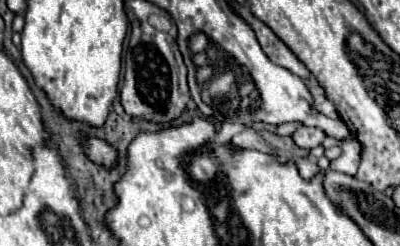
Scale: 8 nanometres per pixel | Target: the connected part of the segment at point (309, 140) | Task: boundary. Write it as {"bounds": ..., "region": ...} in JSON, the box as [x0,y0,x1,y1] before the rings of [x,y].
{"bounds":[293,128,325,150],"region":[[[299,128],[293,132],[293,142],[299,146],[299,148],[305,148],[305,150],[311,150],[315,146],[319,146],[323,142],[325,134],[319,132],[319,128]]]}

